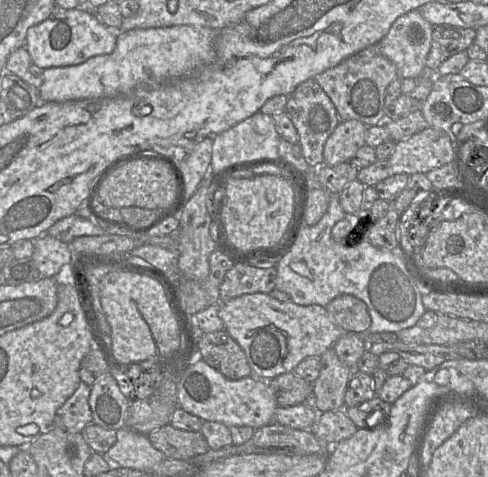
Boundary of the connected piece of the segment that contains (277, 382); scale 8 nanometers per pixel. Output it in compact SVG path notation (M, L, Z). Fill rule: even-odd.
M294 372L284 373L268 381L274 393L275 400L280 407L290 407L302 404L313 394L313 383L309 383Z

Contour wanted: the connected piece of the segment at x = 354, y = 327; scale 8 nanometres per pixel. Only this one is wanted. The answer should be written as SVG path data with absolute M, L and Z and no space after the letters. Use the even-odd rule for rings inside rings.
M342 294L329 302L325 309L343 332L365 334L369 331L371 317L366 304L359 298Z

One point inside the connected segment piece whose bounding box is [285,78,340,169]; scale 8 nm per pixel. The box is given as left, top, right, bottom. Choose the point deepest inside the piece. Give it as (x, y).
(312, 112)

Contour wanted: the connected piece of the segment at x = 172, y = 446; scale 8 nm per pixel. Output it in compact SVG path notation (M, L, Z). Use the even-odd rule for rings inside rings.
M170 424L153 430L147 436L151 444L168 459L190 460L210 449L200 431L183 431Z

